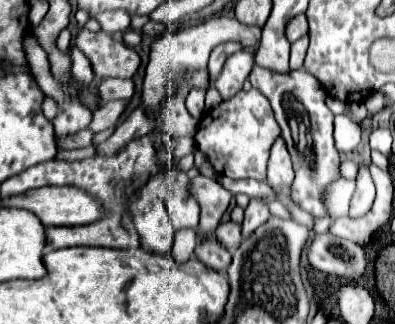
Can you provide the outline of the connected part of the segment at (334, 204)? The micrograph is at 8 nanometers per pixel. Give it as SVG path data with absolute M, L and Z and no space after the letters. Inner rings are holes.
M339 178L327 188L325 204L327 204L331 218L339 218L345 214L353 198L353 192L355 192L355 180L347 180L347 178Z

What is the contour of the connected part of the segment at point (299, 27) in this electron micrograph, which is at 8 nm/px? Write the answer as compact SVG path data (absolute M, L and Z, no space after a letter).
M299 14L297 18L289 20L289 24L285 28L285 36L289 42L293 42L293 40L301 38L303 34L307 34L307 18L305 18L305 14Z

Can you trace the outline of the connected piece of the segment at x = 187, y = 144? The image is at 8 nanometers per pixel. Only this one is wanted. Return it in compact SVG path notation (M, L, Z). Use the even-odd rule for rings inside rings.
M179 138L177 140L177 148L175 148L175 152L171 152L169 156L179 156L179 158L183 158L185 154L191 154L195 150L195 140L193 138Z

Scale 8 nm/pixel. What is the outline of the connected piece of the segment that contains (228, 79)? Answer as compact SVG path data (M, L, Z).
M239 50L223 66L223 72L219 74L215 88L223 98L233 98L241 88L243 82L247 80L249 72L253 68L253 52L249 50Z

